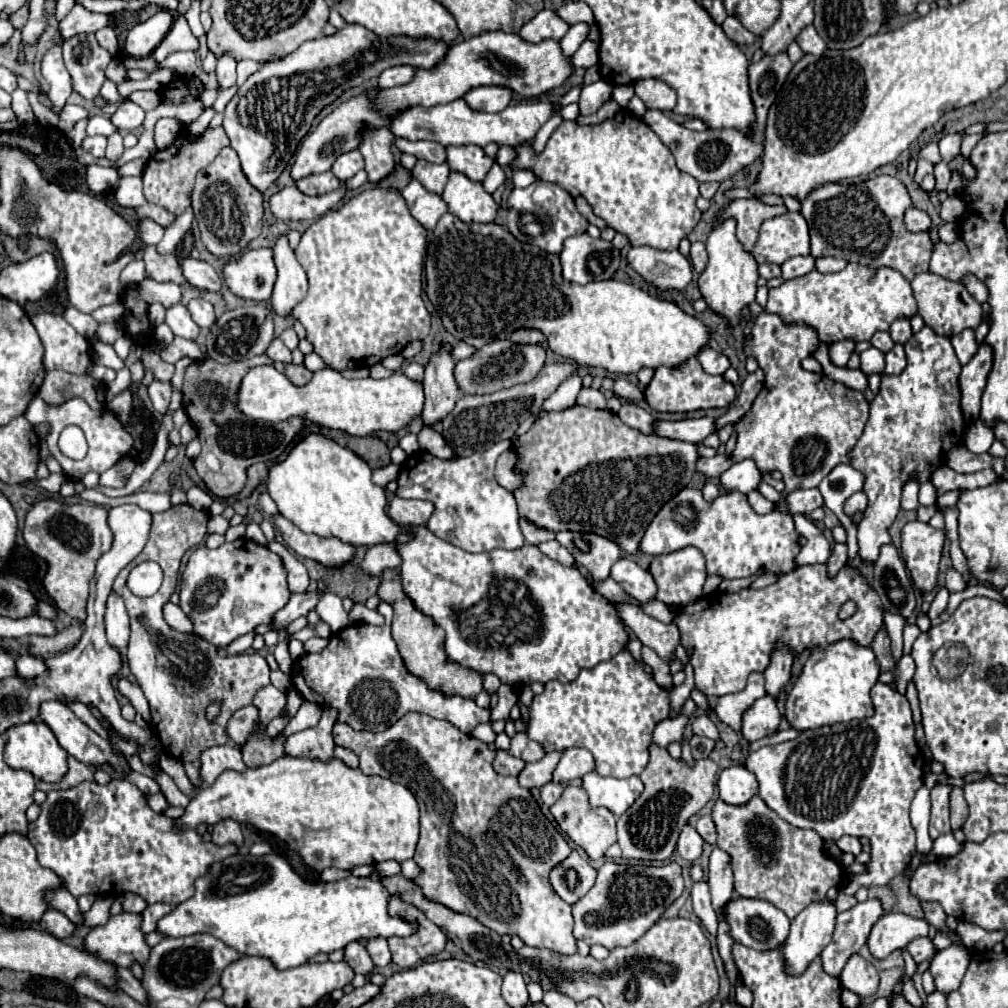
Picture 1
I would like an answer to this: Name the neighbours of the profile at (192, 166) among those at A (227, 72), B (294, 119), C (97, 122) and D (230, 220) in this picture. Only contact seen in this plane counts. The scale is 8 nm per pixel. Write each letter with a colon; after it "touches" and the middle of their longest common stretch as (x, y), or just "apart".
A: apart
B: touches (226, 134)
C: apart
D: touches (199, 170)

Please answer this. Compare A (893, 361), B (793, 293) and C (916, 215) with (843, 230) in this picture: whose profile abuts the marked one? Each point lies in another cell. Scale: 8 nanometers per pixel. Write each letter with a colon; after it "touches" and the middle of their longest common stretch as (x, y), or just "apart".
A: apart
B: touches (881, 267)
C: touches (907, 226)

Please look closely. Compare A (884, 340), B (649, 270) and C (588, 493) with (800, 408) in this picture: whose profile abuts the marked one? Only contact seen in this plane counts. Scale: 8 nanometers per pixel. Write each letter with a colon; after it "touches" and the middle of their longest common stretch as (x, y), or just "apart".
A: apart
B: apart
C: touches (696, 465)

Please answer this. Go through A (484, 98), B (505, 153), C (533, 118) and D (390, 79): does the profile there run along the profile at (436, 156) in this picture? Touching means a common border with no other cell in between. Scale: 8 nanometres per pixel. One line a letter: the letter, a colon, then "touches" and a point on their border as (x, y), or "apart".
A: apart
B: apart
C: touches (421, 139)
D: apart

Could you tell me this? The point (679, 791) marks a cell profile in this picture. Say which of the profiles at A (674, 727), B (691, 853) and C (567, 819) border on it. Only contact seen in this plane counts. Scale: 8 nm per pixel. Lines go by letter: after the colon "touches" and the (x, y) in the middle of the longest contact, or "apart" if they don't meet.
A: touches (659, 745)
B: touches (679, 836)
C: touches (616, 829)

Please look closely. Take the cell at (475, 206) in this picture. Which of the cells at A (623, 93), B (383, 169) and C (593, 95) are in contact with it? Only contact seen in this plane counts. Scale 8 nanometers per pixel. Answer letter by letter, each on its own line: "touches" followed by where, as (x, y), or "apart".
A: apart
B: apart
C: apart

